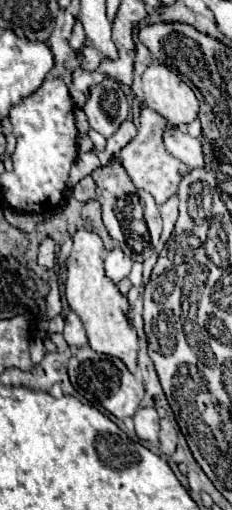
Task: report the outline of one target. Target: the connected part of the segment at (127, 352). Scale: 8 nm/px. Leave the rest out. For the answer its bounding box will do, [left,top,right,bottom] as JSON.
[65,229,137,373]

